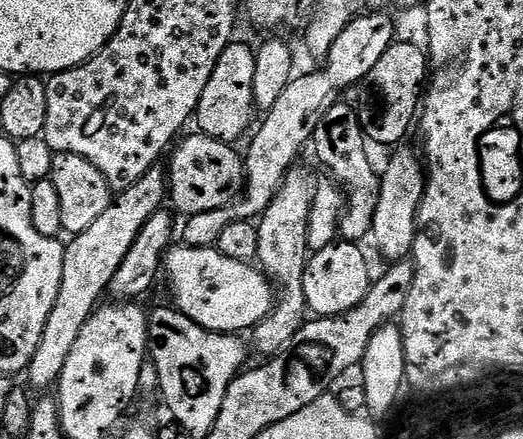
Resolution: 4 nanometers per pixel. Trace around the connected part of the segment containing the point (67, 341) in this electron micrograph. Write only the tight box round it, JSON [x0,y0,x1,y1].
[27,168,166,389]

